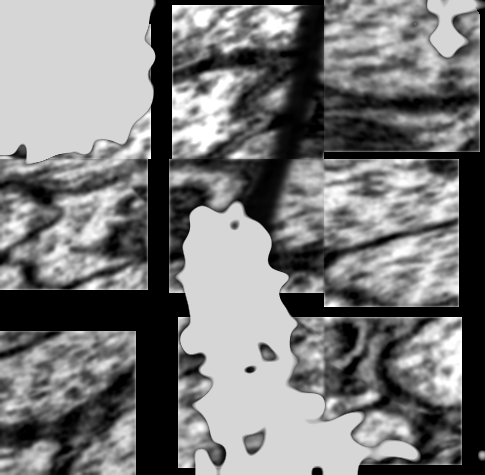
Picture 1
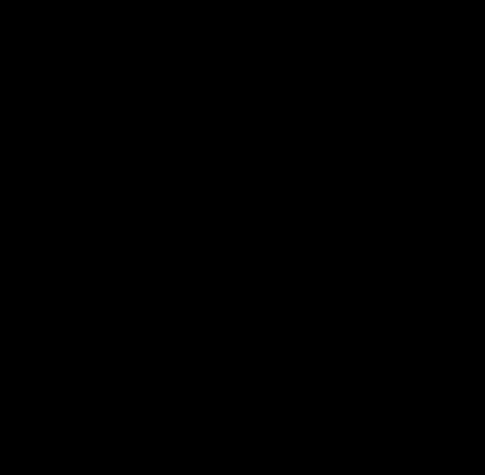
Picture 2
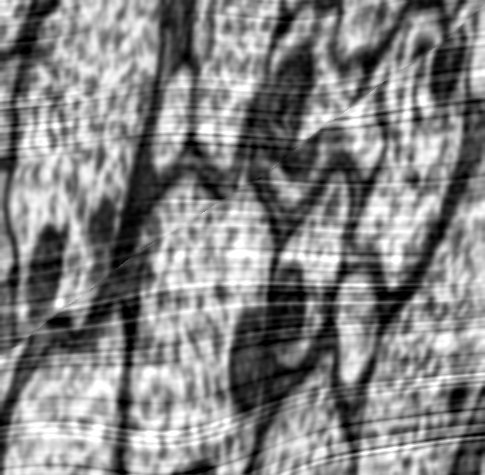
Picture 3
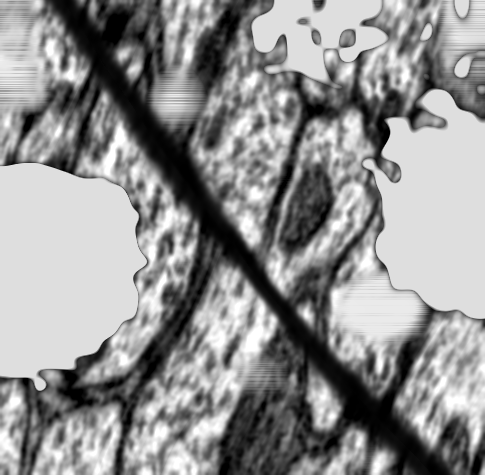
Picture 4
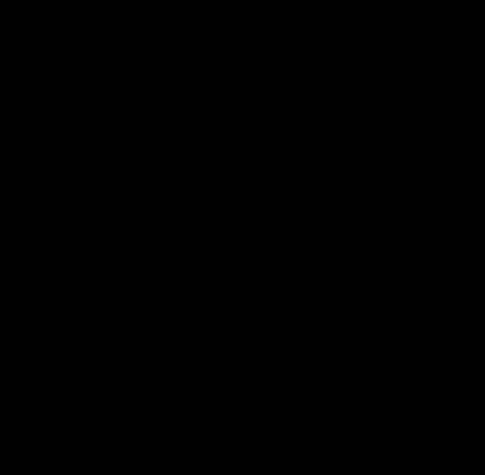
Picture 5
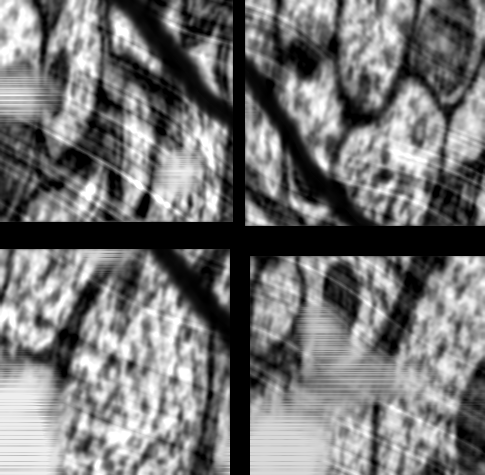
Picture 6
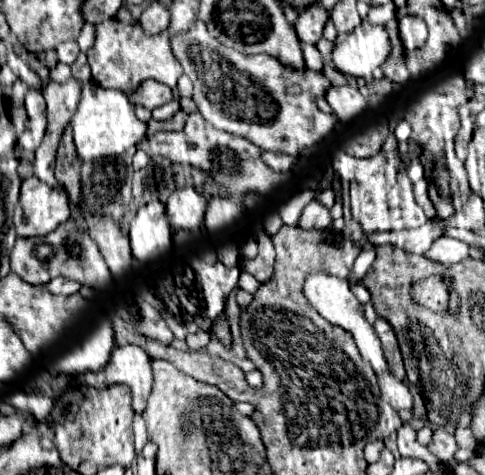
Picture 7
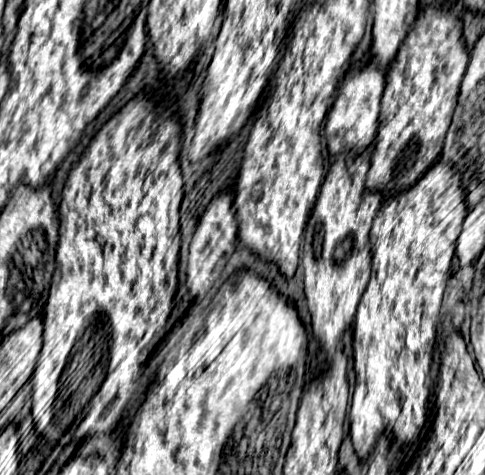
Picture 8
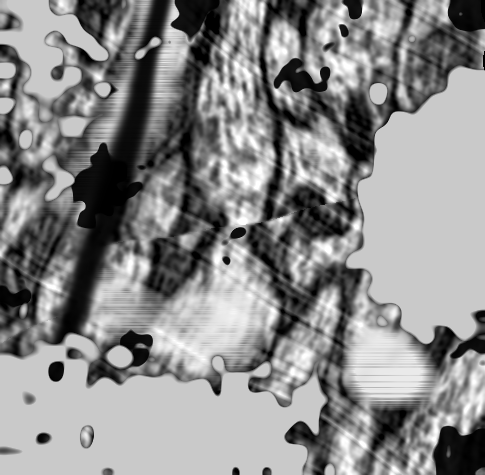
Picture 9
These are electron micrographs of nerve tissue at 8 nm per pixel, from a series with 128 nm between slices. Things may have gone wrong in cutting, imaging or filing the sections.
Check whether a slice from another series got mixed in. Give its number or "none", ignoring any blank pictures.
7

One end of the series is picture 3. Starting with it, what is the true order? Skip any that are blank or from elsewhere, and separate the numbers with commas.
3, 1, 6, 4, 9, 8

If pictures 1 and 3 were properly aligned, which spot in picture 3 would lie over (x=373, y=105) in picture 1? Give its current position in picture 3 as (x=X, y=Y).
(x=265, y=439)

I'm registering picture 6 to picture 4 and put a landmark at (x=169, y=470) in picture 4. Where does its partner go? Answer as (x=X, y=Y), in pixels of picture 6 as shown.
(x=420, y=454)

